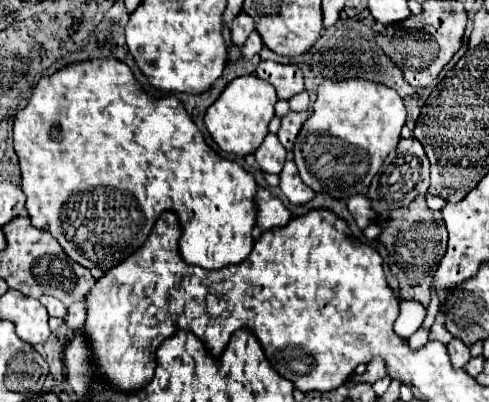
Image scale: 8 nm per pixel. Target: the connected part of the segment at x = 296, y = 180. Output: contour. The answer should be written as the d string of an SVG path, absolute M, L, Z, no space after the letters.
M296 163L284 165L280 173L280 189L292 205L306 205L314 197L314 191L308 185L304 185L304 181L300 179L296 171Z

